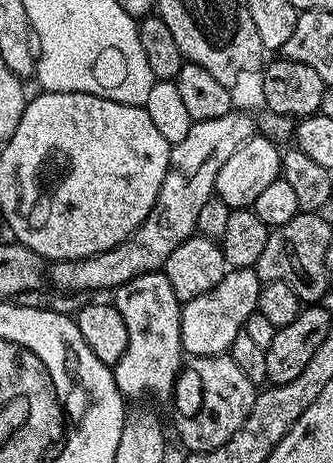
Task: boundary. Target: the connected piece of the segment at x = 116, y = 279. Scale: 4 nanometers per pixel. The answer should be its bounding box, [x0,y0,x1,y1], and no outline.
[47,108,259,292]

